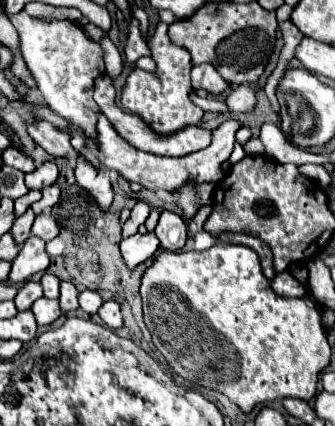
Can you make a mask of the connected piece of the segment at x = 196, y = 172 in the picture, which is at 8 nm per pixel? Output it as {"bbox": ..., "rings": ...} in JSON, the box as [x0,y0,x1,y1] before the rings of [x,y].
{"bbox":[84,113,242,191],"rings":[[[98,113],[96,137],[86,137],[84,135],[84,143],[98,157],[98,161],[104,167],[118,171],[124,179],[140,183],[142,187],[146,187],[150,191],[154,191],[154,189],[174,191],[188,177],[192,181],[196,181],[196,183],[202,183],[202,181],[220,181],[224,177],[222,171],[220,171],[220,163],[230,157],[230,153],[234,149],[234,133],[240,127],[242,127],[240,121],[224,121],[224,123],[220,123],[212,131],[212,141],[202,151],[194,151],[194,153],[190,153],[186,157],[162,157],[162,155],[154,155],[154,153],[146,153],[146,151],[140,151],[140,149],[134,149],[132,145],[128,145],[126,141],[122,141],[122,137],[118,137],[118,133],[110,125],[110,121],[106,121],[106,117]]]}

